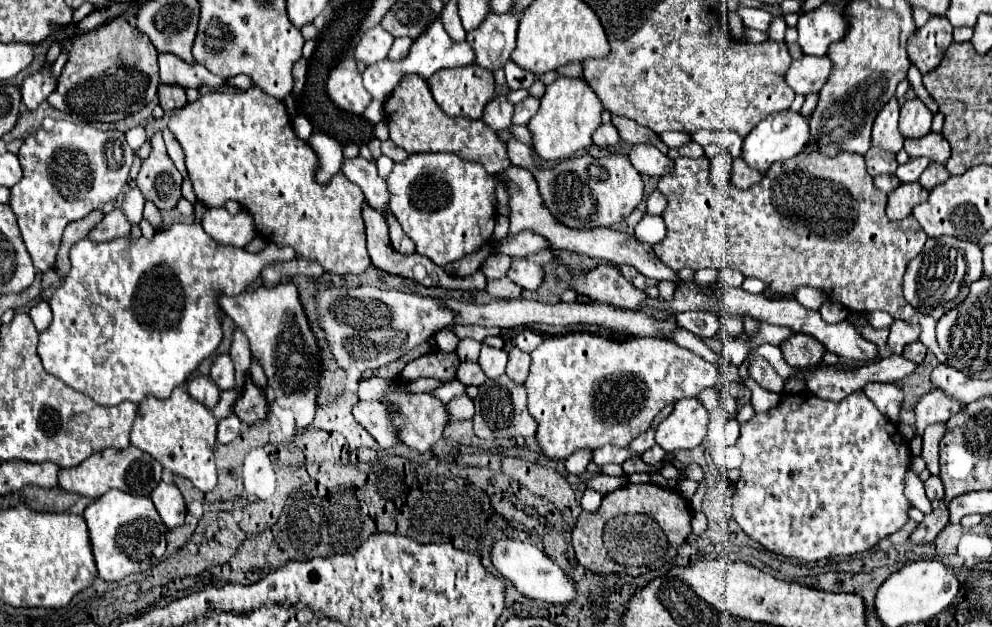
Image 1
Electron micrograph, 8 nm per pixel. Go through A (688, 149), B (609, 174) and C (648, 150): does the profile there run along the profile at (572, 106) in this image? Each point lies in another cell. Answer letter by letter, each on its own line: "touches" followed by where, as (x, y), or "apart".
A: apart
B: touches (569, 157)
C: apart

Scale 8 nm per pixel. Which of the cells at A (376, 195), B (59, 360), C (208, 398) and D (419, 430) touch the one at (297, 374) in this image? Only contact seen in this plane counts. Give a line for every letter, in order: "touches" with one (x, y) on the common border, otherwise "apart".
A: apart
B: touches (227, 295)
C: apart
D: apart

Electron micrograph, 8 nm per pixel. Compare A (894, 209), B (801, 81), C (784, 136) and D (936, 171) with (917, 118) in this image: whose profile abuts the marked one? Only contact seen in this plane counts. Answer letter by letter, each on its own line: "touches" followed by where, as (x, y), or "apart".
A: apart
B: apart
C: apart
D: apart

